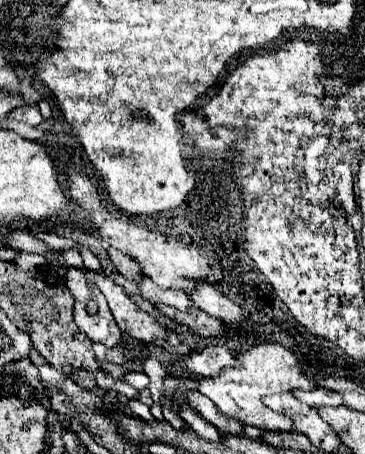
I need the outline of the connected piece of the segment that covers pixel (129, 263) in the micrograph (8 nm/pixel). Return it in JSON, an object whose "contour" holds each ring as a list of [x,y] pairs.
{"contour":[[[108,248],[108,256],[110,256],[112,264],[116,266],[116,270],[118,270],[124,278],[134,280],[134,282],[140,280],[140,276],[138,276],[138,262],[134,262],[134,260],[128,258],[126,254],[118,252],[116,248]]]}

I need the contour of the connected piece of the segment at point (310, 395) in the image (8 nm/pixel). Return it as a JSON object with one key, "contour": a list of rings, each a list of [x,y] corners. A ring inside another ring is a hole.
{"contour":[[[314,388],[314,390],[294,390],[292,392],[298,400],[306,402],[308,406],[340,406],[342,404],[342,396],[332,392],[332,390],[324,390],[324,388]]]}

